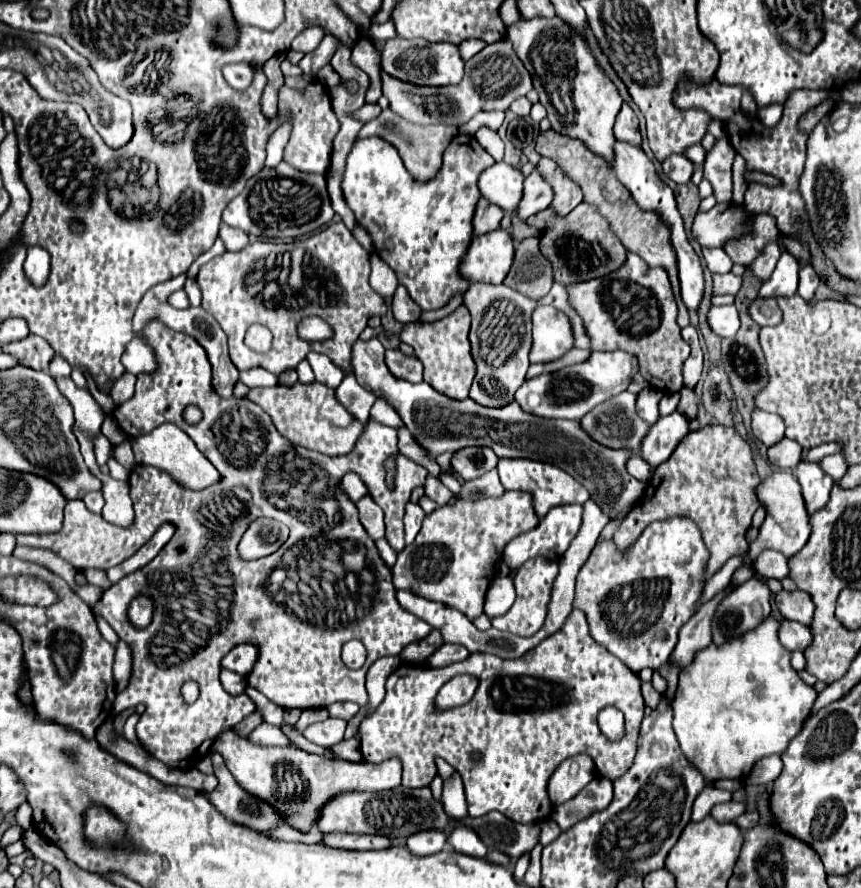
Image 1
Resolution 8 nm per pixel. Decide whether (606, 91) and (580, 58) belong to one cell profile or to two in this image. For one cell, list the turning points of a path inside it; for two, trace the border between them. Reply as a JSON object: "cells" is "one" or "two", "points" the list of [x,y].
{"cells":"one","points":[[602,87]]}

